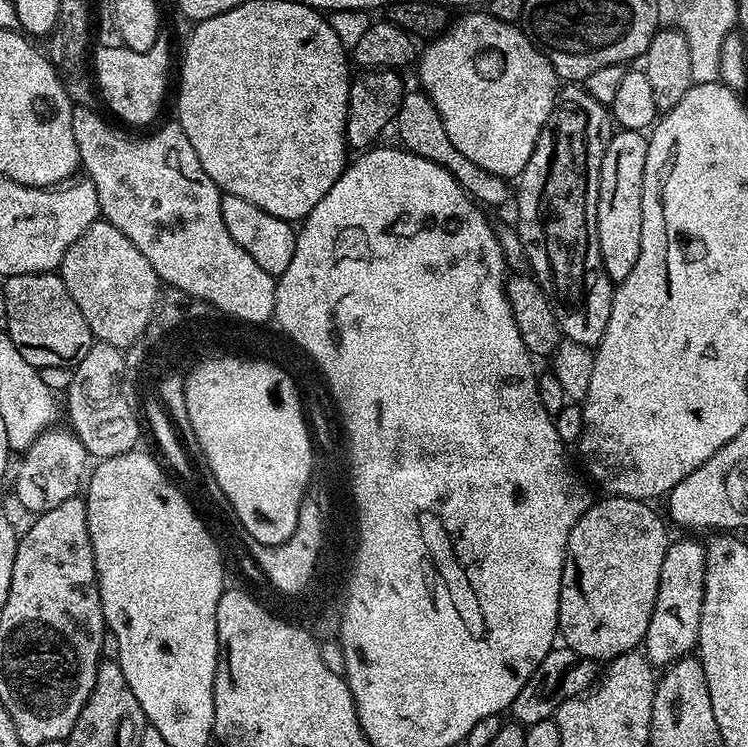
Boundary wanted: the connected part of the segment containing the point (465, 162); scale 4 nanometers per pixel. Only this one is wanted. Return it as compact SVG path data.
M422 90L407 91L403 102L400 103L399 114L394 121L394 128L398 130L399 143L408 151L418 154L419 157L428 158L432 162L438 162L444 169L450 170L454 178L468 195L477 203L490 208L490 206L500 206L507 202L512 196L511 187L508 188L507 179L502 176L490 174L489 171L482 170L480 166L466 158L454 149L454 144L447 137L446 128L442 123L441 115L433 102Z

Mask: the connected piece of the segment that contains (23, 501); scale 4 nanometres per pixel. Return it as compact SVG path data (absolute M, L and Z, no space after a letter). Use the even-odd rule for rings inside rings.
M67 427L64 428L40 436L23 453L24 461L16 472L16 500L26 511L32 512L31 514L62 506L62 502L77 495L85 483L86 473L90 468L89 454L75 433Z

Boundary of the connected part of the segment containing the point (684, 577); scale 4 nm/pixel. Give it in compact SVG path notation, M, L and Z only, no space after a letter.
M680 540L669 543L668 556L662 558L658 598L654 602L654 614L644 635L642 651L653 666L667 666L689 655L696 648L700 636L700 611L704 601L704 553L703 543L696 540Z

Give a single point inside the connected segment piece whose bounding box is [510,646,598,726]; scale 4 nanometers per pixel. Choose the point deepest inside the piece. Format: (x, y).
(563, 674)

